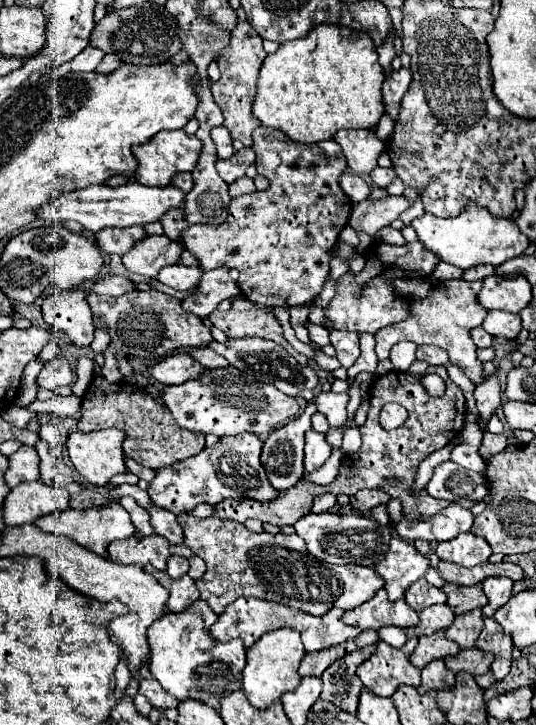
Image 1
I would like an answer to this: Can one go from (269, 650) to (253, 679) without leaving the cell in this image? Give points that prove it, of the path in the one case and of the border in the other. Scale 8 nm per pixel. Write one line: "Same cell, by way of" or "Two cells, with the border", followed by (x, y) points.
Same cell, by way of (266, 665)

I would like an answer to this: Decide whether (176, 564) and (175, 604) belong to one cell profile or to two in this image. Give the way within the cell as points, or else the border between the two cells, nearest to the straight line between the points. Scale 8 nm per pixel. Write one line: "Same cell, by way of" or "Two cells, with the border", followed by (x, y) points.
Two cells, with the border (165, 571), (168, 575), (170, 575), (170, 577), (173, 578), (180, 578), (188, 574)

